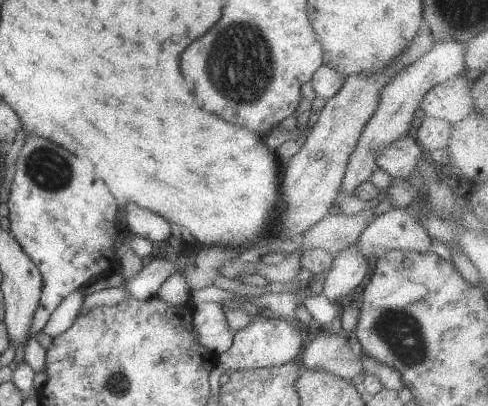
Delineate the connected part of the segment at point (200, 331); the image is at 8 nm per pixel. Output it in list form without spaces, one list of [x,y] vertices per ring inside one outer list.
[[[201,302],[193,308],[193,330],[196,339],[211,352],[220,355],[222,352],[228,351],[233,344],[233,337],[236,333],[227,322],[222,304],[218,302]]]

